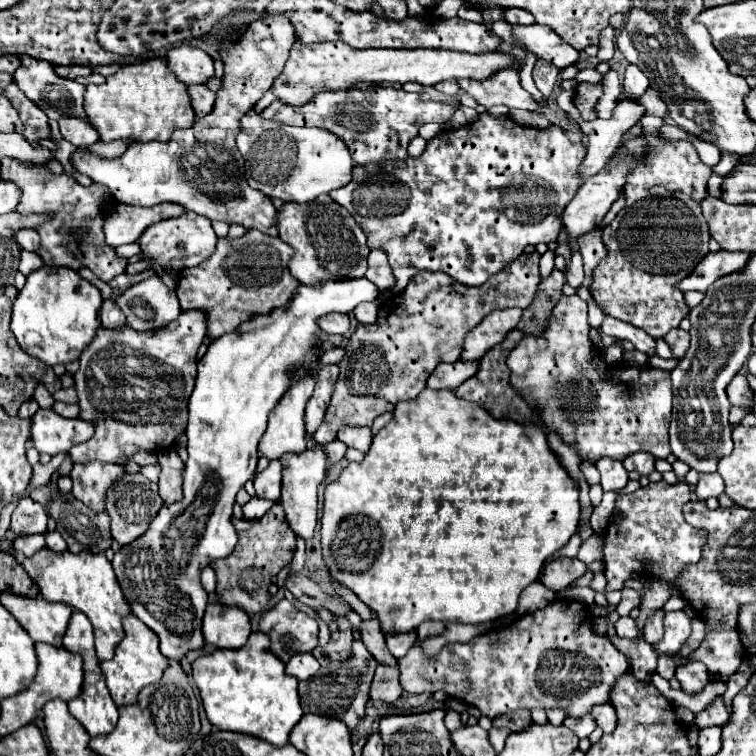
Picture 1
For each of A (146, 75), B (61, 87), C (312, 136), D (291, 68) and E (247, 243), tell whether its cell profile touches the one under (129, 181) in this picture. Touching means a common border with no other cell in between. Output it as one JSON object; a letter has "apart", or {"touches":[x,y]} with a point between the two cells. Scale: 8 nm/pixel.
{"A":{"touches":[168,138]},"B":"apart","C":{"touches":[244,160]},"D":{"touches":[284,66]},"E":{"touches":[263,231]}}

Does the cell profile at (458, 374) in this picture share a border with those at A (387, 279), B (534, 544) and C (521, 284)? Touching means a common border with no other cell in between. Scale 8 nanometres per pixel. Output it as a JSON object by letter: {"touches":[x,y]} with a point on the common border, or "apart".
{"A":"apart","B":{"touches":[439,389]},"C":{"touches":[437,365]}}

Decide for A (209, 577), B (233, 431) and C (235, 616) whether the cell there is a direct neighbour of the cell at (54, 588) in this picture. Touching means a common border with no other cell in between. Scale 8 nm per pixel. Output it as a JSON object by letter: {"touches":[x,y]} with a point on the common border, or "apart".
{"A":"apart","B":{"touches":[121,588]},"C":"apart"}

